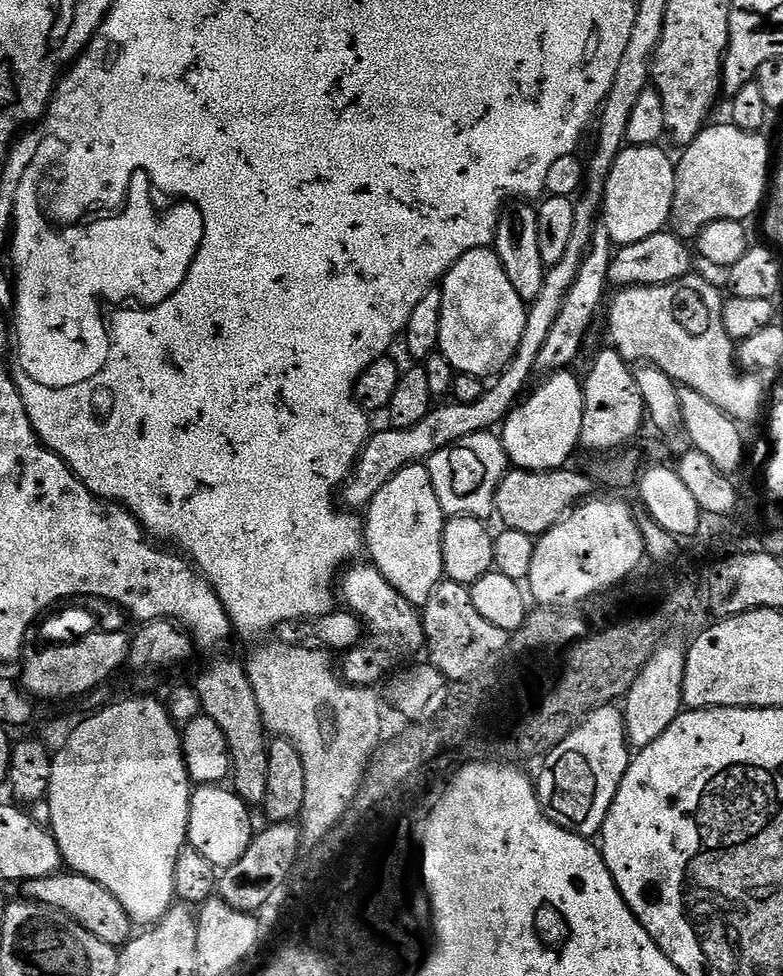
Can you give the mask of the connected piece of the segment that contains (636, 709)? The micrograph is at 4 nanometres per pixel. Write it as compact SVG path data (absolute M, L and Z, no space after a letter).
M671 642L663 643L646 666L638 674L638 678L630 686L627 696L622 700L624 729L628 732L628 743L633 749L639 750L650 746L658 734L662 734L678 718L684 702L684 675L686 674L687 651Z

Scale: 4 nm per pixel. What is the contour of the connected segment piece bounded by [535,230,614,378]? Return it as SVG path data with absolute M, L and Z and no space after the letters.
M600 230L592 237L592 246L584 253L584 261L582 266L578 266L578 278L574 278L574 286L570 286L570 290L566 294L566 300L562 302L562 310L558 310L558 318L554 318L554 326L550 326L550 335L546 337L545 344L542 345L542 350L538 350L538 362L536 363L535 375L540 378L547 378L553 372L563 372L573 367L572 363L580 356L580 350L584 346L584 338L588 334L588 330L592 326L592 322L596 318L596 311L600 306L605 305L604 291L610 288L608 283L608 275L610 274L610 262L614 245L608 239L607 232Z

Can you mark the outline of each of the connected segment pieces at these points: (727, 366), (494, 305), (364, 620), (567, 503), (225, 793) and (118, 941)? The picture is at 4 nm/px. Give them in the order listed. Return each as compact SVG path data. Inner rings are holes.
M689 274L680 280L675 280L669 284L649 284L647 286L629 286L623 290L617 291L616 297L611 297L610 306L612 302L612 309L608 312L608 336L611 347L615 348L616 352L622 359L629 362L643 362L644 364L653 364L658 370L662 370L666 374L670 374L670 378L676 381L680 388L689 388L690 390L698 390L698 394L702 394L702 398L710 398L710 402L714 402L714 406L718 406L727 416L731 416L737 422L745 422L744 420L752 420L760 412L760 403L765 403L766 392L764 396L764 388L760 385L759 375L748 374L752 376L743 376L739 372L737 361L734 359L734 352L732 356L732 348L734 348L734 341L726 334L726 326L722 326L722 310L724 309L725 297L720 296L720 292L708 280L703 280L697 274Z
M491 247L470 250L458 258L442 281L442 330L439 355L448 359L456 372L492 378L504 371L522 342L528 310L518 298L502 262Z
M371 562L353 563L343 569L338 580L338 596L345 600L347 607L356 613L361 625L366 629L365 646L357 646L343 653L338 664L338 675L345 684L356 684L359 688L376 686L393 670L399 669L407 656L424 644L424 622L417 605L411 604Z
M571 467L555 468L553 472L525 472L509 470L496 488L495 515L500 515L501 525L510 530L522 530L522 534L539 538L563 520L577 504L591 497L594 485L583 471L571 472Z
M223 783L193 787L188 815L187 847L198 850L198 854L205 856L217 870L234 866L234 862L238 862L238 858L246 854L246 849L252 841L252 812L250 805Z
M61 870L46 877L26 880L23 881L22 888L27 899L66 913L71 920L77 920L83 928L90 930L94 938L102 938L102 942L106 942L111 948L119 949L134 935L134 921L126 914L122 902L118 902L118 898L114 898L114 894L106 890L106 886L80 876L77 872Z

